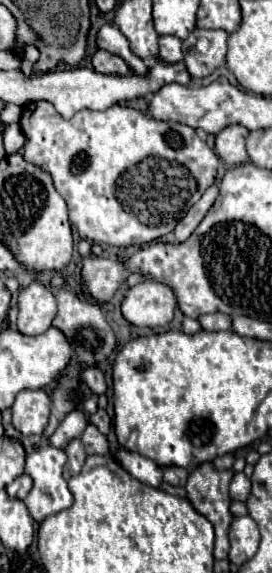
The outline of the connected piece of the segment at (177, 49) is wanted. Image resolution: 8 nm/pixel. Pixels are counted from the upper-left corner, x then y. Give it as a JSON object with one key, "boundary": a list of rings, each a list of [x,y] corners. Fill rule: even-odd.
{"boundary":[[[161,36],[159,38],[159,56],[167,64],[175,64],[183,60],[181,52],[181,40],[177,36]]]}

